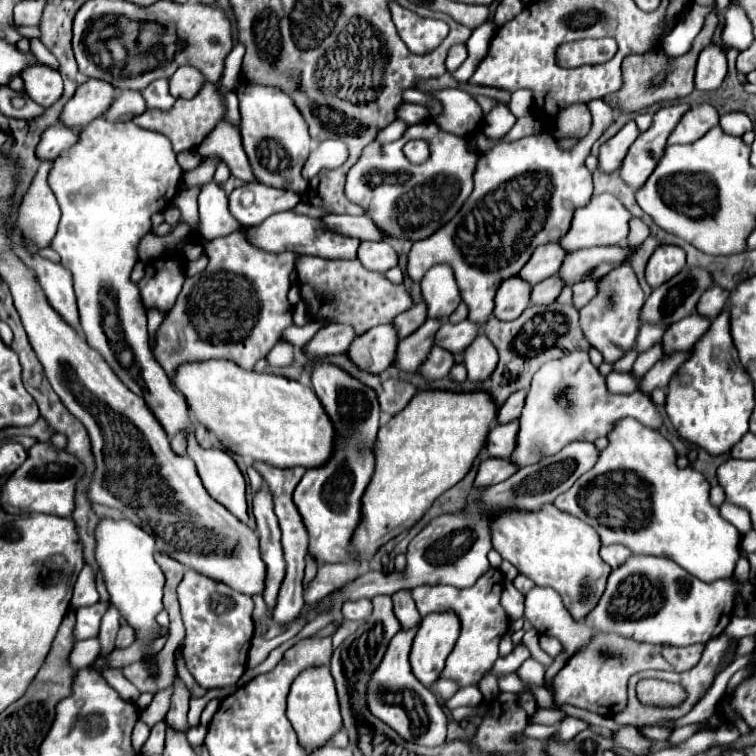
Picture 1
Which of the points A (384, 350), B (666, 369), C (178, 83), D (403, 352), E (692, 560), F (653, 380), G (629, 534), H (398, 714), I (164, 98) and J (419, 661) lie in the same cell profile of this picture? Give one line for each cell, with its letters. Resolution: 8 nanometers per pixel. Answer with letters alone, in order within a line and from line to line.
A
B F
C
D
E G
H
I
J

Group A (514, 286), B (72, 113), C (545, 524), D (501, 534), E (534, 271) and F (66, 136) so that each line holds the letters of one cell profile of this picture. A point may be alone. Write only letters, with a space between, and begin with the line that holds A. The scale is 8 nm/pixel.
A
B
C D
E
F

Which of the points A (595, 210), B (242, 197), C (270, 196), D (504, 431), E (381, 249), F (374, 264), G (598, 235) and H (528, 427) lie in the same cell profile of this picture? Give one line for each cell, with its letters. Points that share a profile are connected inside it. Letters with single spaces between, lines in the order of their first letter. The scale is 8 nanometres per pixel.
A G
B C
D
E F
H

